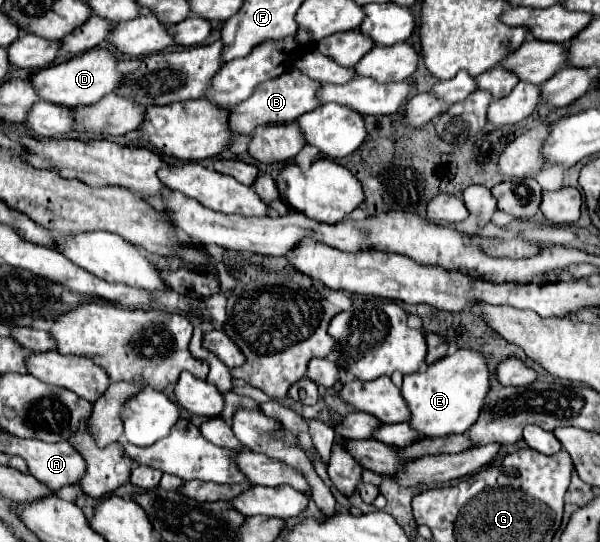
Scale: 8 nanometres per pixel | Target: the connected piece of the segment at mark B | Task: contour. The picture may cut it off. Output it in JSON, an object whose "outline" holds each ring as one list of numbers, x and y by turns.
{"outline":[[288,70,288,72,280,74,274,80,258,84,250,98,246,98,238,106,230,108,228,128,234,134,252,134,254,128,262,126,262,124,288,124,288,122,294,122,298,116,302,116,302,112,310,112,310,108,320,106,318,100,316,100,318,88,320,88,320,84,310,80,308,76,302,76,302,72]]}

